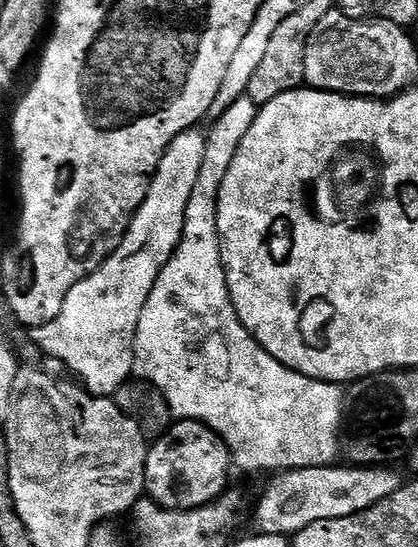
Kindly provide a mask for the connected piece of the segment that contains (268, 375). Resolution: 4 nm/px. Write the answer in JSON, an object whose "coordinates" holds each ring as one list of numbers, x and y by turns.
{"coordinates":[[244,96,231,103,222,113,223,115,216,120,215,127,209,130,207,134,205,164,201,164,199,183,197,184,197,188,193,188,193,196,189,200,187,223,183,229,183,238,179,241,179,246,175,249,175,255,169,260,169,264,165,264,161,276,157,276,157,284,153,288,153,292,149,296,145,308,141,312,141,320,137,324,137,336,135,337,135,369,133,374,136,379,148,382,151,386,156,386,157,389,163,393,172,415,174,415,176,419,185,422,199,422,203,426,209,427,214,434,218,434,219,437,222,438,223,443,231,449,233,466,236,471,244,470,247,474,259,474,262,470,286,472,289,470,309,468,310,466,329,466,338,459,335,457,337,457,338,454,340,457,341,454,341,431,345,426,345,418,343,422,344,387,333,382,322,382,316,378,310,378,309,376,298,374,289,368,285,368,285,364,281,364,273,356,269,356,269,352,265,352,265,348,261,348,261,344,247,331,245,324,241,324,241,320,233,308,233,300,227,287,227,267,224,266,221,260,221,248,219,247,217,200,219,199,221,184,229,172,229,164,233,164,233,156,237,156,237,148,245,140,245,136,249,130,253,128,257,113,257,104,250,96]]}

